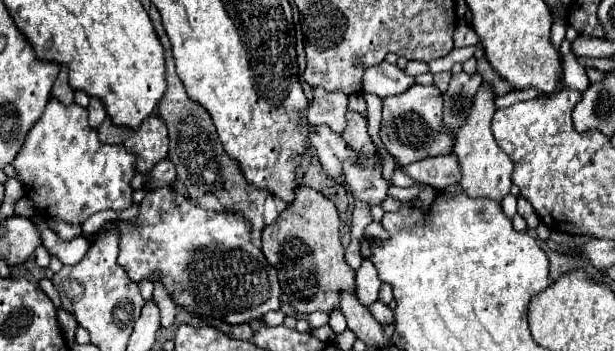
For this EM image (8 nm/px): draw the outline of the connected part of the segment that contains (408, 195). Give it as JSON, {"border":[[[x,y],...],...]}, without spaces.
{"border":[[[391,186],[389,188],[389,196],[395,198],[395,200],[399,200],[399,202],[411,202],[421,192],[423,192],[423,186],[411,186],[411,188],[395,188],[395,186]]]}

